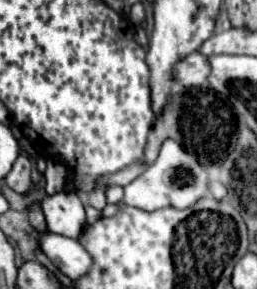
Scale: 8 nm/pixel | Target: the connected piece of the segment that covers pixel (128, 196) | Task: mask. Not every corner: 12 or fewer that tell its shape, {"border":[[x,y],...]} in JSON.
{"border":[[165,140],[125,186],[125,202],[153,212],[207,194],[195,154]]}

